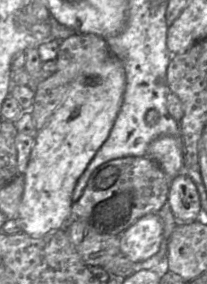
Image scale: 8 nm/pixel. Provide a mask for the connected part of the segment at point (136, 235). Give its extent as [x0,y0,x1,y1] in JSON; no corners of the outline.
[120,214,163,263]

